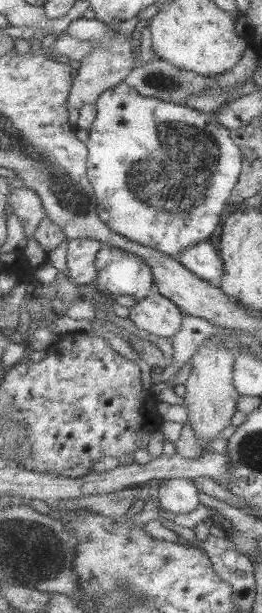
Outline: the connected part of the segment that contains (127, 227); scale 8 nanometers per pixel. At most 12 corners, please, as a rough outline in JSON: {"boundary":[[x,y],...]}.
{"boundary":[[106,89],[89,131],[100,218],[180,260],[243,152],[210,112]]}

